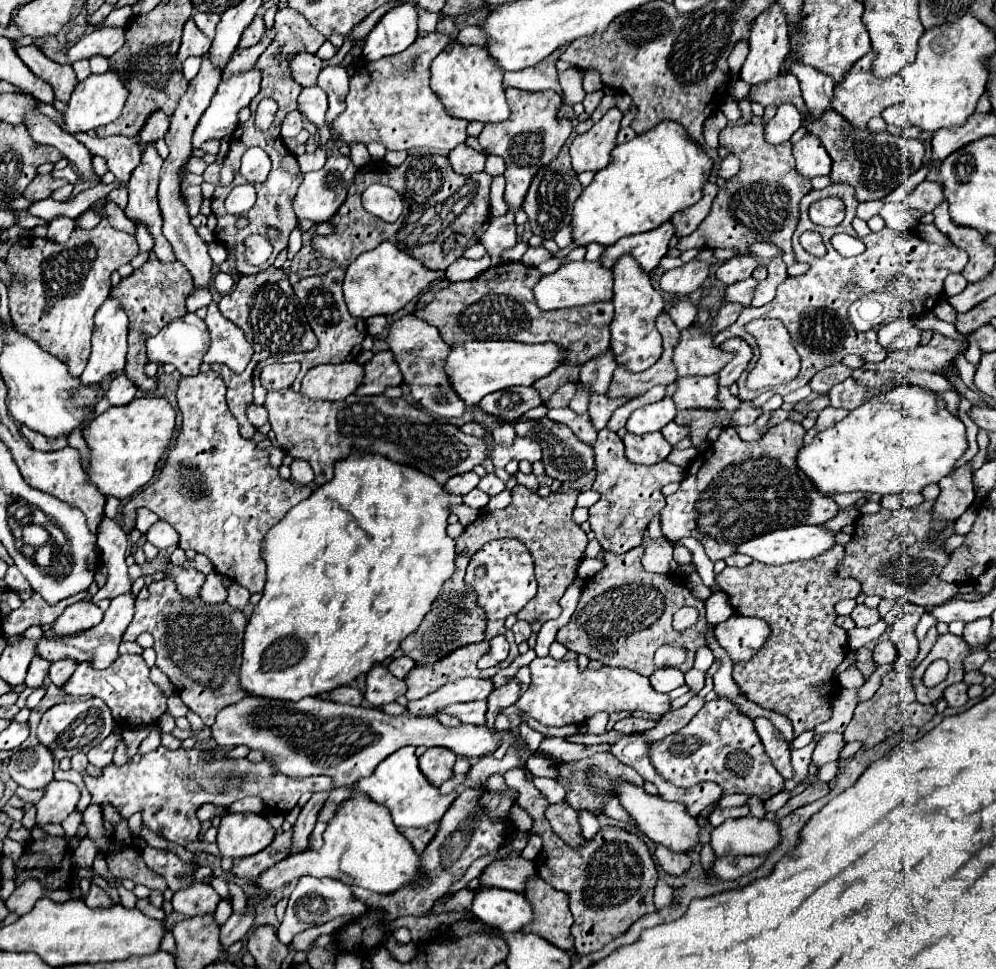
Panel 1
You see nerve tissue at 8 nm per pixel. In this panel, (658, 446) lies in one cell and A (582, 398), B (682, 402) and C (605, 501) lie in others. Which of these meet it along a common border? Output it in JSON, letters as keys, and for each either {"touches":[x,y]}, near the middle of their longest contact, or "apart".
{"A":"apart","B":"apart","C":{"touches":[634,461]}}

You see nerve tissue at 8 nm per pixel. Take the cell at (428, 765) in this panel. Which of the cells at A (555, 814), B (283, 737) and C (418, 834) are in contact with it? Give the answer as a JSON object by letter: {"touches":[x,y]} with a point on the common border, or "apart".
{"A":"apart","B":{"touches":[444,747]},"C":"apart"}

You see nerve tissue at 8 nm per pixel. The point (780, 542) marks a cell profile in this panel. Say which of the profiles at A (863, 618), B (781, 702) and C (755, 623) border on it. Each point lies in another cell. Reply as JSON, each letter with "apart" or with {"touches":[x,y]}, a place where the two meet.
{"A":"apart","B":{"touches":[794,561]},"C":"apart"}

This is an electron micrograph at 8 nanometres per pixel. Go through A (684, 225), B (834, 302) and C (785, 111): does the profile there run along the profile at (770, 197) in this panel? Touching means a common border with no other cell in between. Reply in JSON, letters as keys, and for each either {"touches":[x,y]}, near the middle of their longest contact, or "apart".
{"A":{"touches":[704,217]},"B":{"touches":[796,226]},"C":{"touches":[770,141]}}

